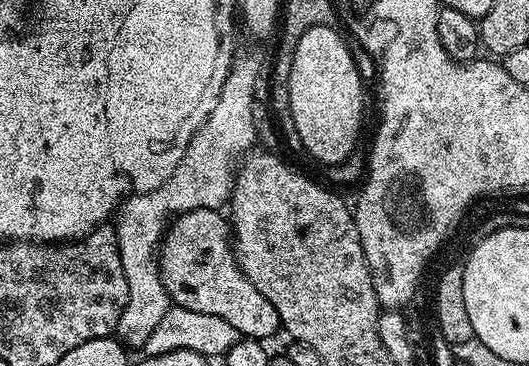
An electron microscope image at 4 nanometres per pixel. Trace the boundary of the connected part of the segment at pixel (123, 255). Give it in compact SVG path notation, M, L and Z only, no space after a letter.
M239 56L230 66L228 79L224 79L224 87L220 91L220 99L216 99L216 107L212 107L212 115L196 131L196 135L188 143L186 154L172 171L172 175L159 189L147 193L131 193L116 210L116 228L118 231L118 246L120 247L120 263L124 263L124 279L128 279L128 303L124 307L124 315L120 315L120 323L116 330L117 340L123 346L140 347L148 343L152 330L164 319L171 307L170 296L164 291L164 283L158 270L158 251L162 238L172 218L179 213L187 213L193 209L221 210L230 200L234 192L236 166L240 159L255 148L254 136L258 129L254 126L254 96L258 93L258 61L254 57Z

